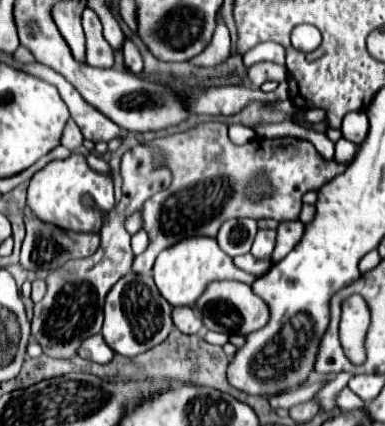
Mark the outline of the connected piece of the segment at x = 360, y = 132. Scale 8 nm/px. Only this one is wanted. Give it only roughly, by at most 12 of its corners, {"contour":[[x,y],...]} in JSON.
{"contour":[[364,111],[348,113],[340,131],[360,145],[368,135]]}

